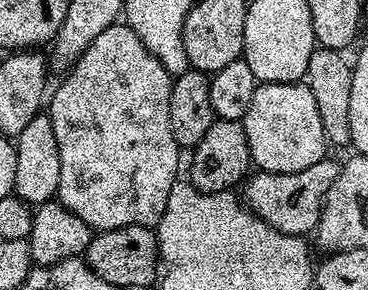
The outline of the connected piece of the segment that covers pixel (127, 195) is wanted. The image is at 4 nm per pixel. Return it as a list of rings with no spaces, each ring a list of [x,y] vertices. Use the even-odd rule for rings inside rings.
[[[117,21],[110,24],[99,37],[94,37],[94,41],[90,41],[90,49],[86,49],[86,53],[82,53],[82,57],[78,57],[75,65],[61,78],[64,80],[57,85],[56,92],[54,92],[55,87],[51,92],[46,103],[46,114],[54,125],[54,137],[58,141],[58,157],[62,161],[62,177],[58,181],[56,190],[58,201],[63,207],[70,209],[70,213],[82,217],[82,221],[91,227],[93,232],[123,227],[152,229],[160,222],[162,213],[166,209],[166,201],[170,197],[170,189],[178,182],[179,175],[176,174],[179,171],[181,174],[182,171],[182,163],[180,167],[182,148],[174,141],[174,133],[170,133],[170,93],[173,78],[174,76],[146,49],[146,45],[142,45],[138,33],[134,33],[134,29],[130,29],[127,23]]]

